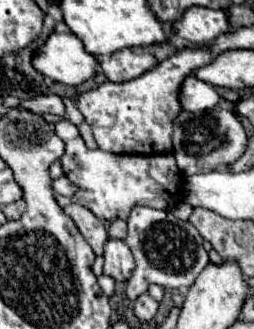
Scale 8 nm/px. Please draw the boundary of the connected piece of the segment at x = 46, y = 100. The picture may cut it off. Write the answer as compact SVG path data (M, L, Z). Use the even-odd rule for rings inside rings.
M38 95L38 97L32 97L30 101L22 101L16 109L28 109L38 115L52 113L52 115L64 117L64 103L58 95Z

